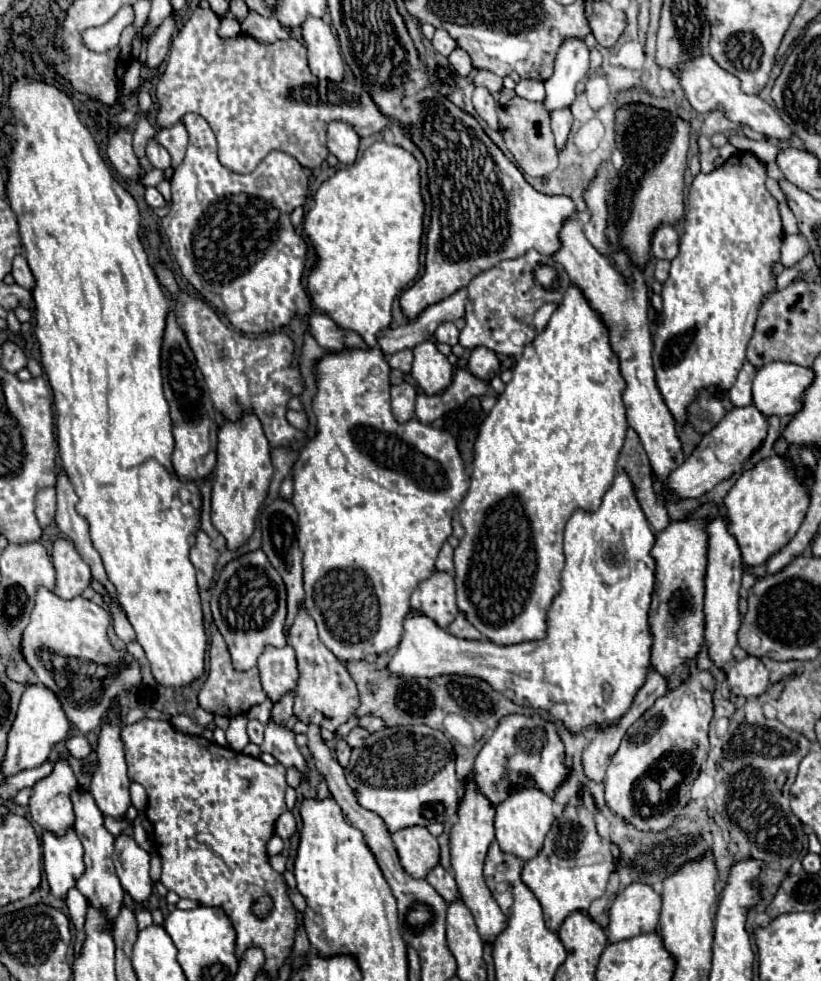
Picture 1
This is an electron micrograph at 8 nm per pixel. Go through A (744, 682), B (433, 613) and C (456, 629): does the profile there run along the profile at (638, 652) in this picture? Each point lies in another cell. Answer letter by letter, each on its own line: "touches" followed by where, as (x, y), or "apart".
A: apart
B: touches (429, 618)
C: touches (463, 638)

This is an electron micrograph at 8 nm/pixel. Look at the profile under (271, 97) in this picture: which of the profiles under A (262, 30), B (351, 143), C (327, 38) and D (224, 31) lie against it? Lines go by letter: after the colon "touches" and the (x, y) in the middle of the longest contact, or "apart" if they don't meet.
A: touches (264, 42)
B: touches (344, 122)
C: touches (314, 75)
D: touches (225, 38)

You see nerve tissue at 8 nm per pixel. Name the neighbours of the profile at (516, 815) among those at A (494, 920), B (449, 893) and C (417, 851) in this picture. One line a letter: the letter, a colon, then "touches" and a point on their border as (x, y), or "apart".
A: touches (493, 824)
B: apart
C: apart

